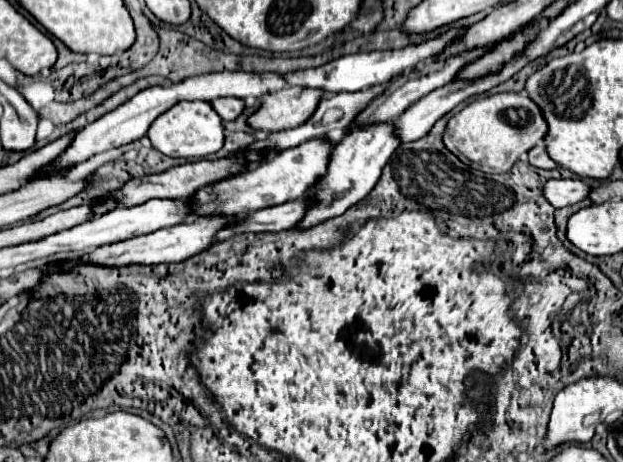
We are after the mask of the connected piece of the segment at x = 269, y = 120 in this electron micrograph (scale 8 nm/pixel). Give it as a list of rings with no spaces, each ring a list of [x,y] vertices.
[[[284,88],[274,94],[262,96],[260,108],[248,116],[246,124],[254,130],[288,130],[300,126],[310,114],[314,106],[318,106],[322,98],[322,90],[306,90],[306,88]]]

